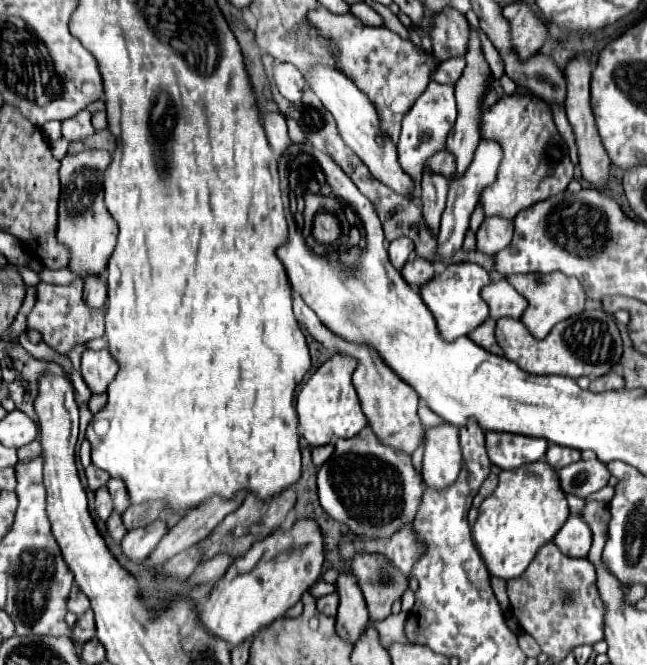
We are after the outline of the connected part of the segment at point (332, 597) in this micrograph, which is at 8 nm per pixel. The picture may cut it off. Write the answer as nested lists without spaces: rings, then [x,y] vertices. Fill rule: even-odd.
[[[334,592],[334,594],[328,594],[324,598],[318,598],[318,608],[326,616],[336,616],[336,610],[338,610],[338,594]]]

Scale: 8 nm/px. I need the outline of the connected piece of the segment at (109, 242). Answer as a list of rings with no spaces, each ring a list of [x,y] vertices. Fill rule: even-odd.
[[[84,150],[80,154],[66,154],[60,166],[60,220],[58,220],[58,240],[66,244],[72,252],[70,270],[88,276],[88,274],[104,274],[108,256],[116,246],[118,226],[104,206],[104,192],[100,180],[104,170],[108,168],[112,156],[104,150]]]

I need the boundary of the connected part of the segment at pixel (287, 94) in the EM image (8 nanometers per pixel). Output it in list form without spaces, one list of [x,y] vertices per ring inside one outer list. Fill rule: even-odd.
[[[276,64],[274,66],[274,80],[276,80],[276,86],[278,86],[280,94],[286,100],[298,102],[302,98],[306,80],[294,64]]]

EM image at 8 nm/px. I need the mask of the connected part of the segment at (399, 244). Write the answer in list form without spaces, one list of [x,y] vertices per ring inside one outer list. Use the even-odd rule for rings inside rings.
[[[396,238],[394,242],[390,242],[390,262],[394,268],[402,268],[406,264],[406,260],[410,258],[410,254],[414,252],[414,242],[410,238]]]

